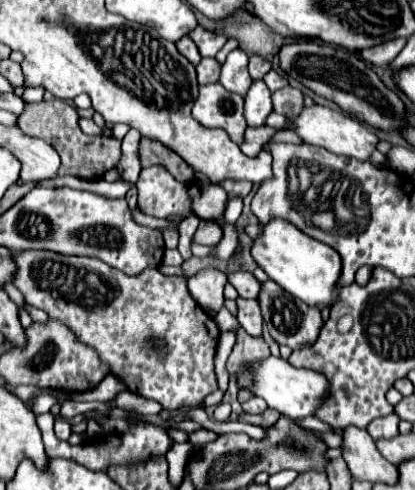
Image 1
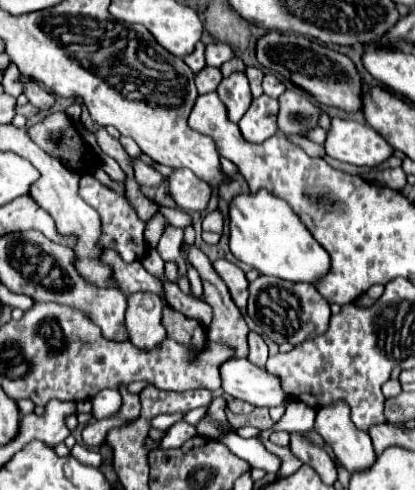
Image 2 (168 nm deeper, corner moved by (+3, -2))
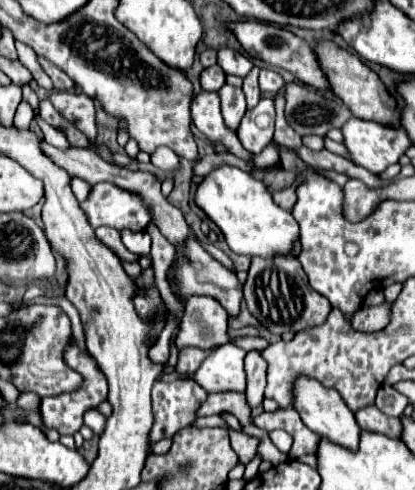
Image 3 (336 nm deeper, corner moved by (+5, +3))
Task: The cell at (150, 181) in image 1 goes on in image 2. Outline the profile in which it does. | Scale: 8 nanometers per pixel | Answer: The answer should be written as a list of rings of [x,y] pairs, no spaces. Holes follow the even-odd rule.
[[[139,159],[133,161],[133,167],[135,167],[135,179],[141,187],[157,187],[163,181],[163,177],[153,167],[149,167]]]

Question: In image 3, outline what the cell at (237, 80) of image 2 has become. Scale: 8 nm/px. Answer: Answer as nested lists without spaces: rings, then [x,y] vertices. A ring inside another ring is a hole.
[[[225,84],[219,90],[219,98],[221,98],[221,114],[223,114],[225,124],[231,130],[237,130],[245,110],[247,110],[247,104],[245,104],[245,98],[243,98],[243,90]]]

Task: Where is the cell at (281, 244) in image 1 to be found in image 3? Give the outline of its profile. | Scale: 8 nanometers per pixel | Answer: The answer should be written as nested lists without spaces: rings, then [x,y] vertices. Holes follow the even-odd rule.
[[[221,166],[209,172],[195,192],[195,202],[221,228],[229,248],[235,254],[251,258],[275,258],[279,254],[291,256],[291,248],[299,240],[299,224],[291,212],[275,204],[263,182],[251,178],[239,168]]]

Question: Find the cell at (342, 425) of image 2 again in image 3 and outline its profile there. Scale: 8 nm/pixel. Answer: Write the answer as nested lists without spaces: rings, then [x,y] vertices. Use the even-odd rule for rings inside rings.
[[[301,376],[295,382],[295,390],[293,390],[295,398],[293,398],[293,406],[299,412],[301,420],[305,422],[307,428],[311,428],[315,434],[319,434],[321,438],[327,438],[329,442],[335,442],[337,446],[345,446],[347,450],[357,450],[359,446],[359,438],[361,438],[361,428],[355,422],[355,414],[351,410],[347,410],[347,404],[343,402],[343,398],[331,390],[331,388],[323,388],[319,382],[315,382],[313,378]]]

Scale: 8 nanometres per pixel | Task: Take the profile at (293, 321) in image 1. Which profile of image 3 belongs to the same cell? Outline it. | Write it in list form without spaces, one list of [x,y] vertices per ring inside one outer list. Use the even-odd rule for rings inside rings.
[[[279,256],[273,260],[253,258],[247,282],[243,284],[245,302],[249,312],[265,326],[271,334],[285,334],[285,332],[301,332],[307,328],[315,328],[323,324],[331,312],[331,304],[321,294],[307,284],[307,274],[303,272],[301,264],[295,256]]]

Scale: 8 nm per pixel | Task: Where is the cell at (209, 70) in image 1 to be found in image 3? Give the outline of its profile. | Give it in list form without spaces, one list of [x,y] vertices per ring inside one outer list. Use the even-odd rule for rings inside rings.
[[[215,64],[201,72],[201,88],[209,92],[217,92],[225,84],[225,72]]]

